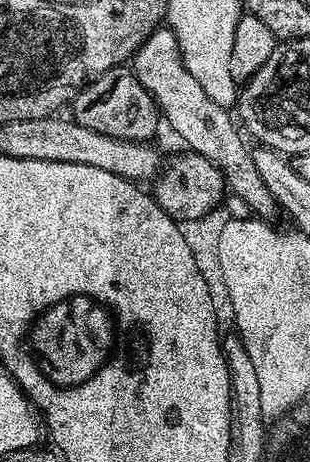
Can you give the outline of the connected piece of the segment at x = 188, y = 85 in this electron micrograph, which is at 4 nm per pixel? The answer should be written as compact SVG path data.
M169 28L153 30L135 50L132 69L142 87L154 98L165 125L167 122L182 137L183 147L206 157L211 164L218 167L225 178L229 193L240 196L249 205L254 216L263 220L273 219L273 214L279 213L280 207L268 184L260 180L260 172L256 172L254 156L251 147L246 147L247 139L243 131L236 125L231 111L216 104L216 100L212 100L212 96L208 96L208 92L200 88L192 72L184 68L174 31Z

